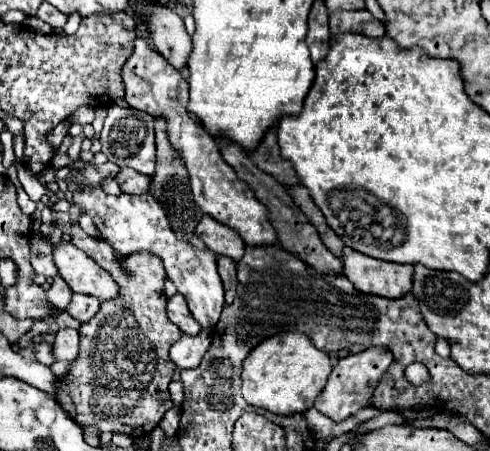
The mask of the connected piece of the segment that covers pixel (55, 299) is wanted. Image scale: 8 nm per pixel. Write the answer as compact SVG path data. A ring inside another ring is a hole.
M55 276L55 278L53 278L53 284L51 284L49 290L47 290L47 302L49 302L55 310L65 310L67 302L71 302L71 296L73 296L71 288L63 282L61 276Z

